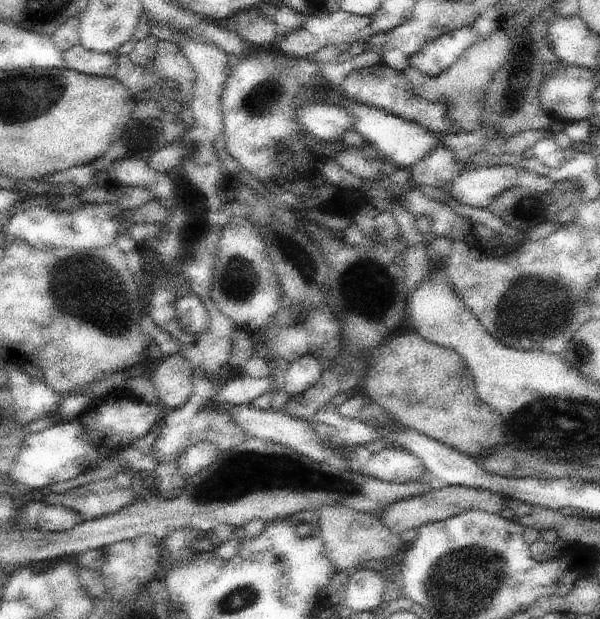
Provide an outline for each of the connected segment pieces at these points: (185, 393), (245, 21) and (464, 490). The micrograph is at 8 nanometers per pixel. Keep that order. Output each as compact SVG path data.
M182 353L164 356L151 373L160 403L168 408L180 408L194 394L194 371Z
M240 12L238 15L238 28L236 32L250 44L258 48L273 48L276 40L278 26L274 20L266 20L258 12Z
M446 484L443 487L431 489L430 492L410 496L406 500L390 504L388 510L384 512L382 522L392 532L400 534L400 532L410 530L410 528L420 528L420 526L424 526L428 522L448 520L448 518L456 516L458 513L464 512L464 510L476 509L500 513L506 507L508 501L509 499L502 498L497 492L490 492L476 487Z

